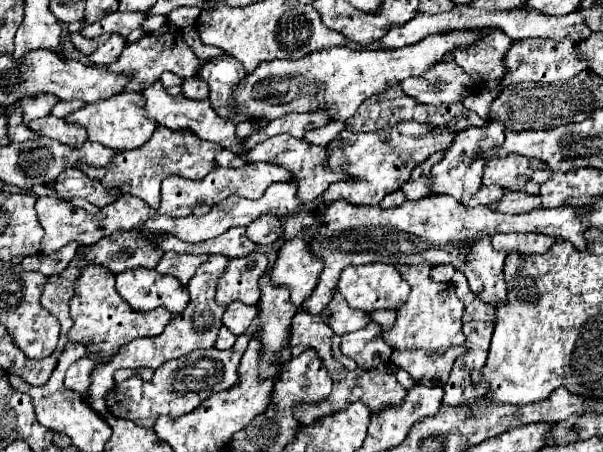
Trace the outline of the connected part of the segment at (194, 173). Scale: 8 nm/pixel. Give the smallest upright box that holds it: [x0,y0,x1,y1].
[77,127,221,207]

